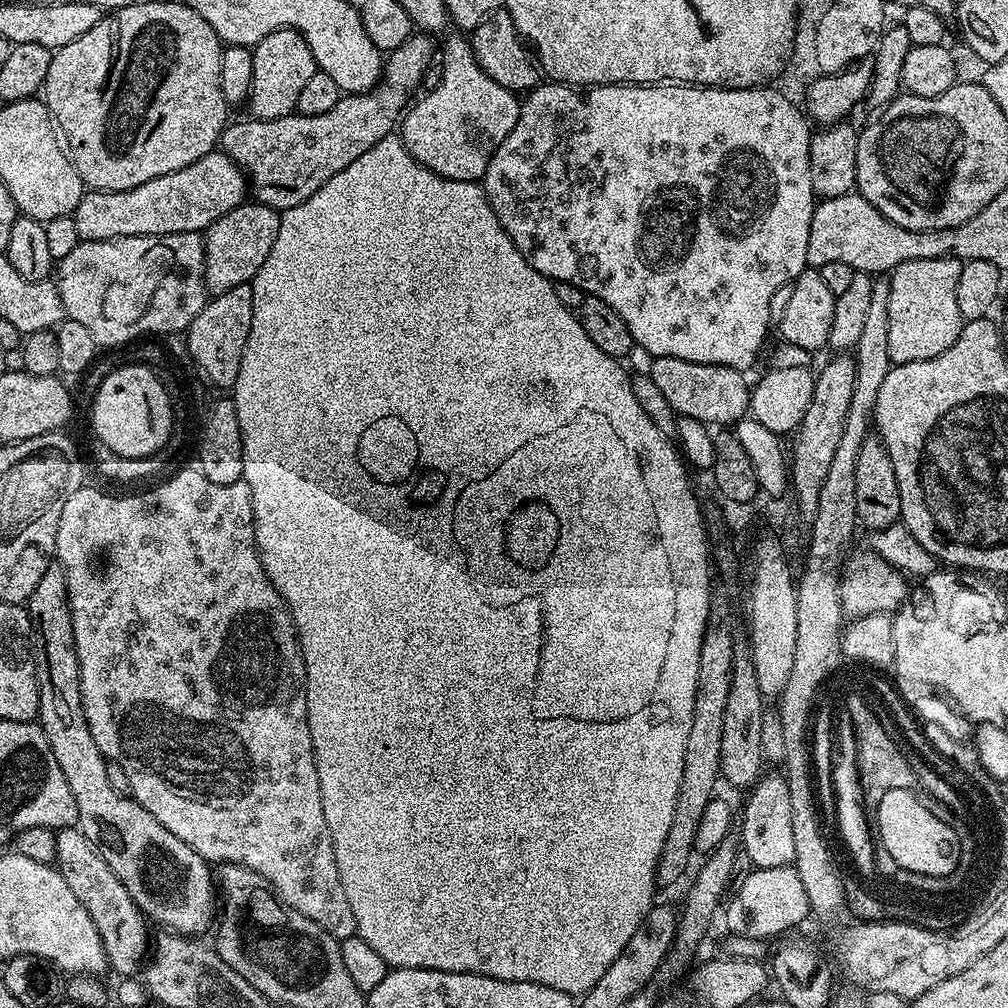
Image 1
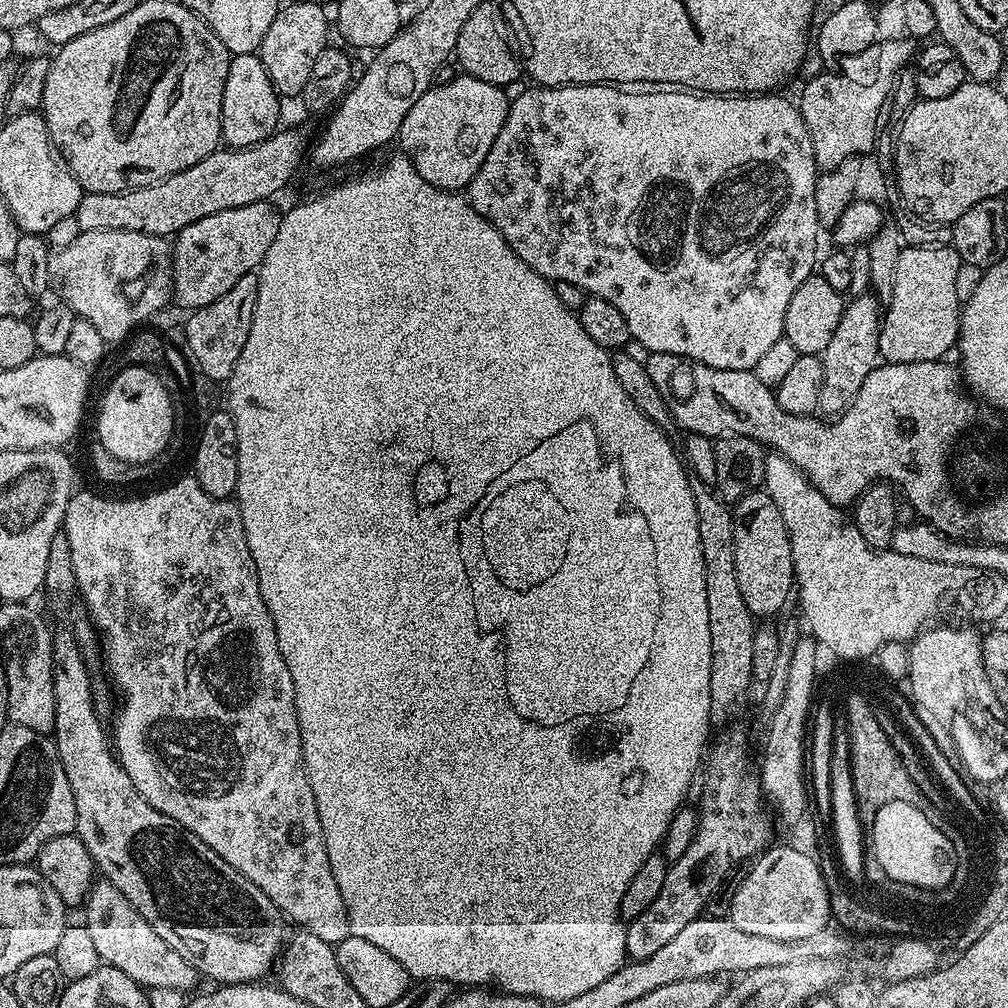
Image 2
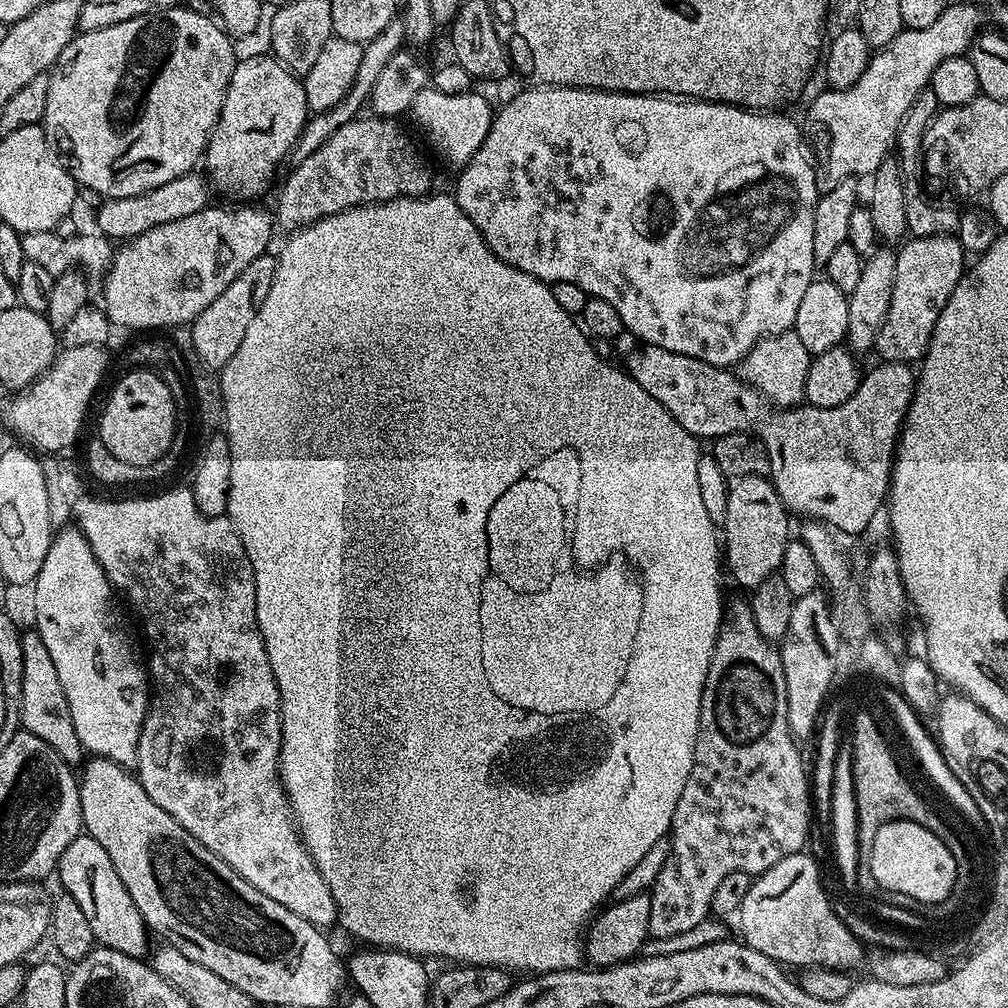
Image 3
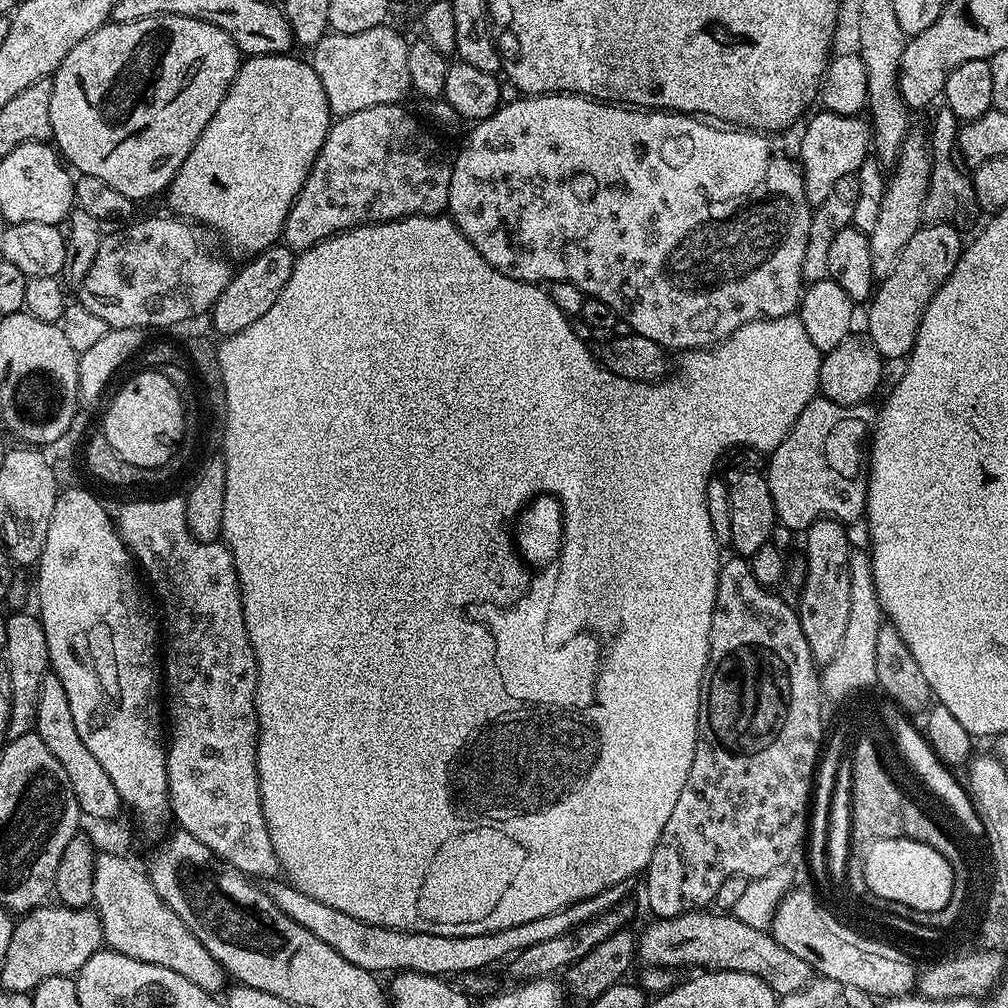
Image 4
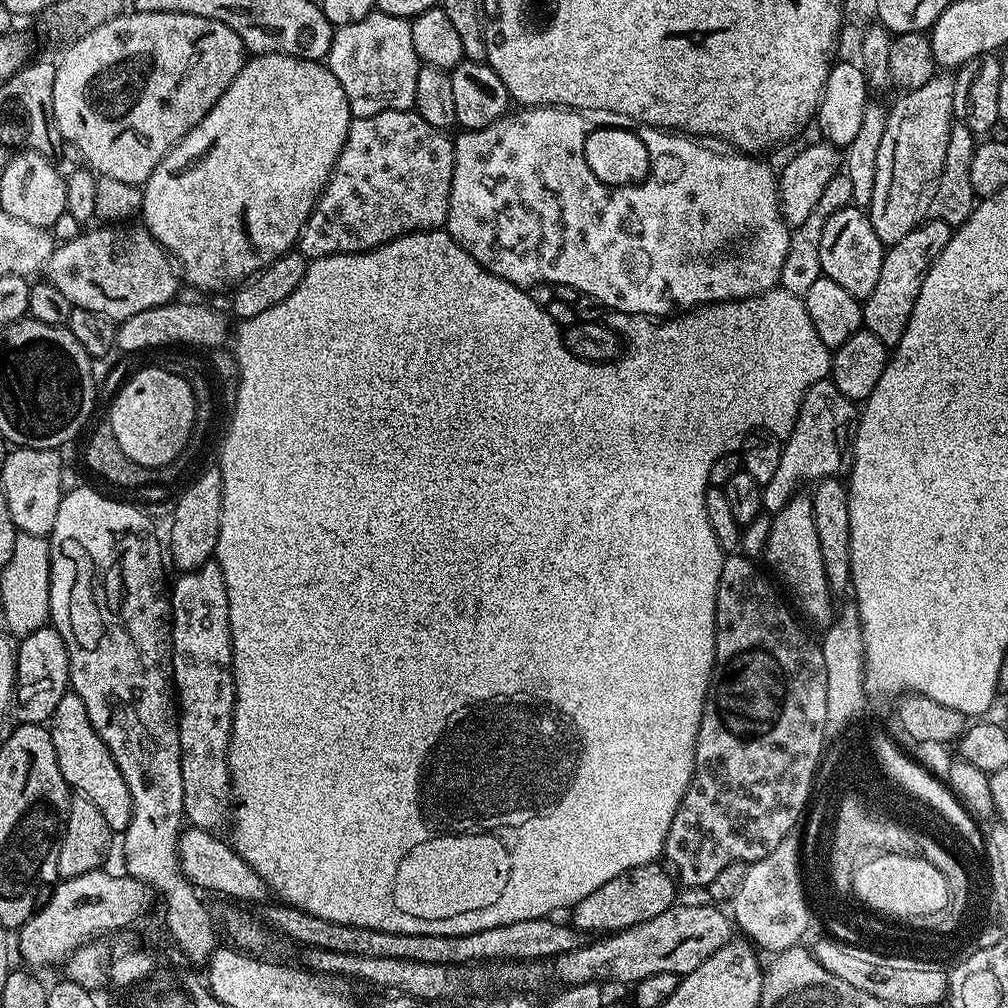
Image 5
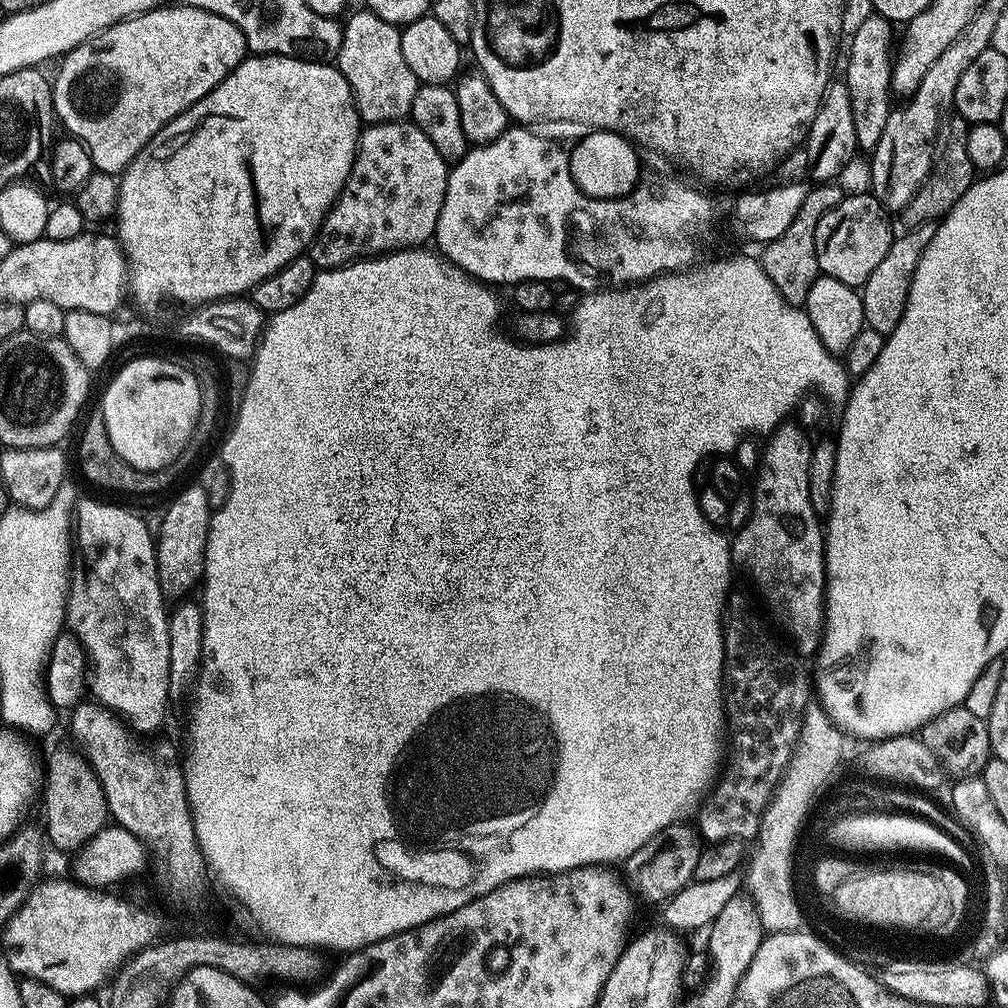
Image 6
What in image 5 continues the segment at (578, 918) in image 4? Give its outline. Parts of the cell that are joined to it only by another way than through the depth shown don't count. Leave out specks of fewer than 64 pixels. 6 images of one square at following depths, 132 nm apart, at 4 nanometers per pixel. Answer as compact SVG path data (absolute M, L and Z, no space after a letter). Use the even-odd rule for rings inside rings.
M187 827L181 831L179 846L180 868L193 887L226 894L238 900L263 903L270 894L268 884L253 868L241 858L229 843L215 837L209 829Z

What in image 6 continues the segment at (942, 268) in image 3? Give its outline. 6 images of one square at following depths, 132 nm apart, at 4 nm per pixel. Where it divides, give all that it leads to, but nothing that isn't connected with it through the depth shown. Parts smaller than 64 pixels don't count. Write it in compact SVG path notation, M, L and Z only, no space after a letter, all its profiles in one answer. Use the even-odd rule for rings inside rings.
M929 222L927 224L917 224L909 227L908 232L904 232L893 239L890 250L886 250L886 258L866 278L862 289L862 299L864 301L864 322L867 327L872 328L878 334L887 337L888 333L902 322L902 314L906 310L906 302L910 294L910 286L914 282L914 270L918 270L918 262L930 246L930 238L934 238L936 233L936 224Z

